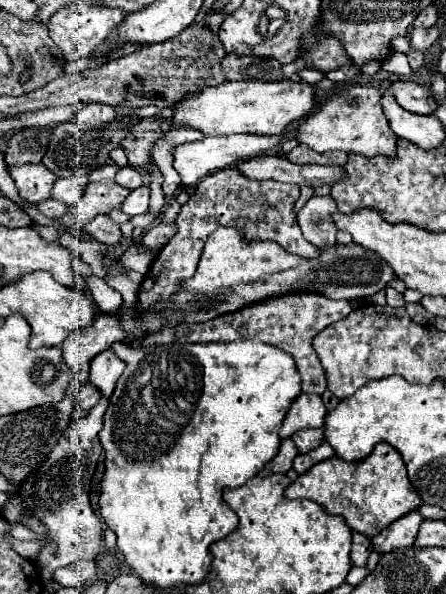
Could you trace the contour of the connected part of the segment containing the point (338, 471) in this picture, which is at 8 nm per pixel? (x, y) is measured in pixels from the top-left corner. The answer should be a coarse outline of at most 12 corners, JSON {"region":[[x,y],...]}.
{"region":[[387,443],[333,457],[285,489],[375,537],[423,503]]}

